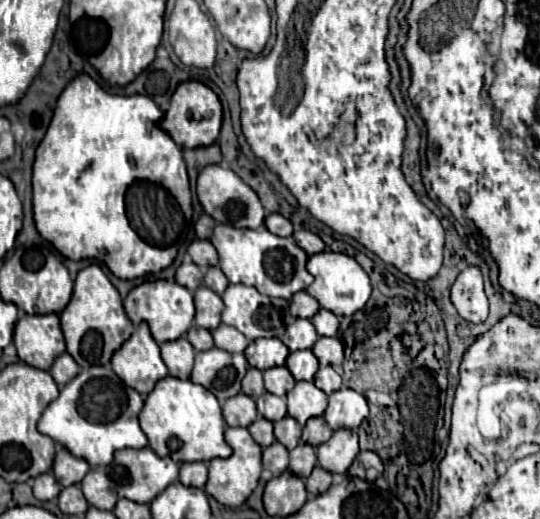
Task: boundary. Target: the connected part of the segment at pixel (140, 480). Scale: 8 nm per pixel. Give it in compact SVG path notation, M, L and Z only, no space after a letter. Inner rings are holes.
M150 447L116 451L114 461L104 471L106 471L108 479L112 481L118 497L126 497L136 503L150 503L156 495L160 495L170 483L174 483L178 479L176 463L170 457L158 457Z

